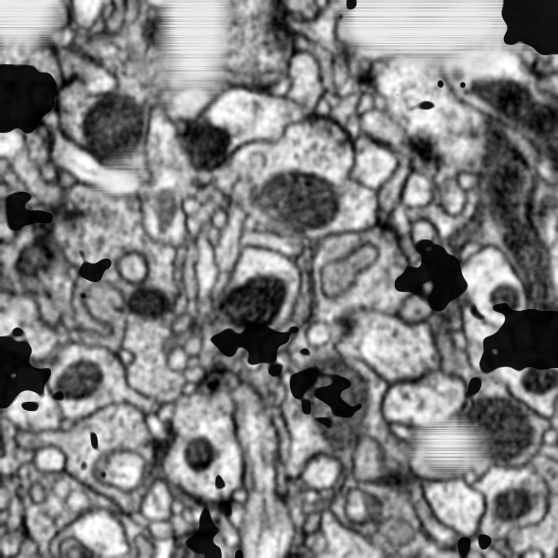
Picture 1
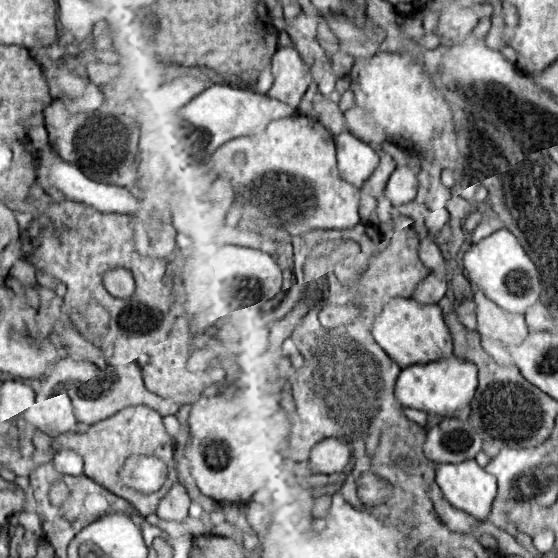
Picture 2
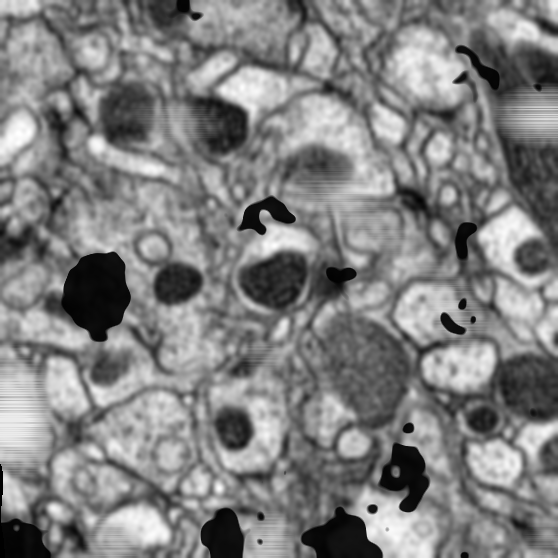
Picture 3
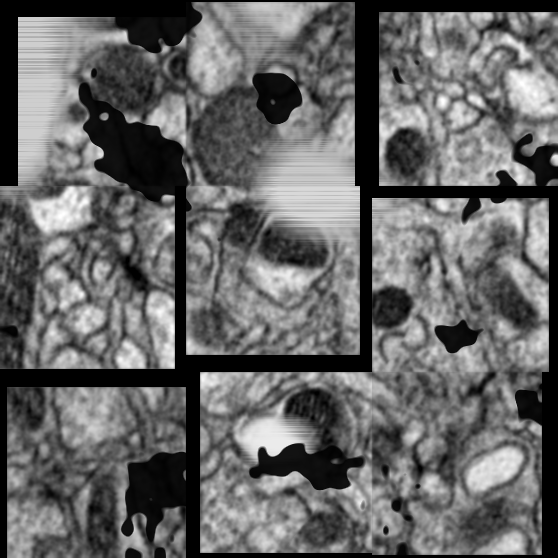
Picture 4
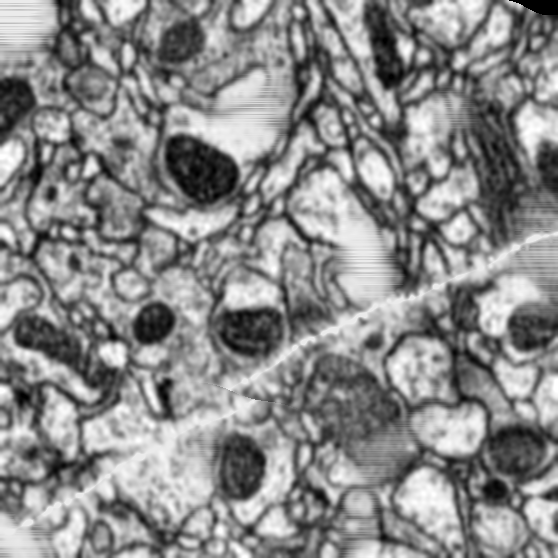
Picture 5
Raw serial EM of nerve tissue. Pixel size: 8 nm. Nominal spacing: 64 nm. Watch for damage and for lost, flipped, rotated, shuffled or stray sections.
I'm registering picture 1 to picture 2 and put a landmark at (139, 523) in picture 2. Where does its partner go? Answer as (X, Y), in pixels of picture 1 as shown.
(121, 521)

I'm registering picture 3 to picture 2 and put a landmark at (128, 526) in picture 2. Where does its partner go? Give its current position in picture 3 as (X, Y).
(152, 508)

